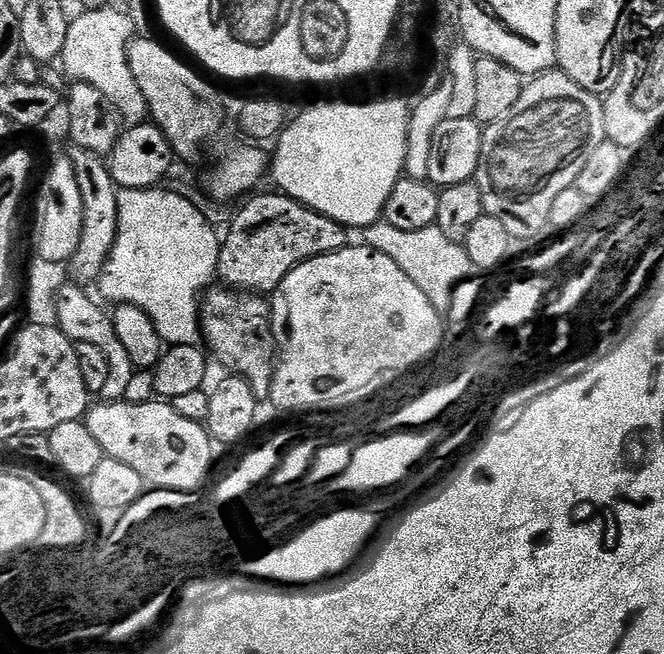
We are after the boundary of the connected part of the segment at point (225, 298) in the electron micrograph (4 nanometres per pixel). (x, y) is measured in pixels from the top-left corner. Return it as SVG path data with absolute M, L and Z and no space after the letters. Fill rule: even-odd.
M227 286L216 287L209 287L199 303L203 343L214 360L216 355L217 362L228 367L229 373L242 376L250 382L257 401L271 401L277 355L272 342L269 301L260 294L233 290Z

